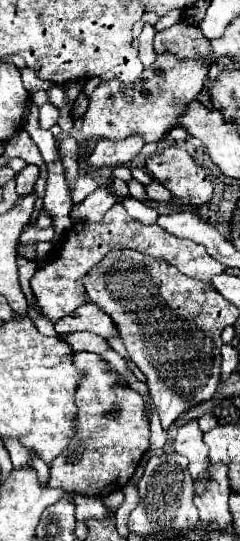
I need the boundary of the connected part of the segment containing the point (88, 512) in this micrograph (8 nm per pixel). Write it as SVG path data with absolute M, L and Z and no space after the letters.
M74 494L76 502L76 520L78 522L88 522L88 520L104 520L104 504L98 496L82 496Z

